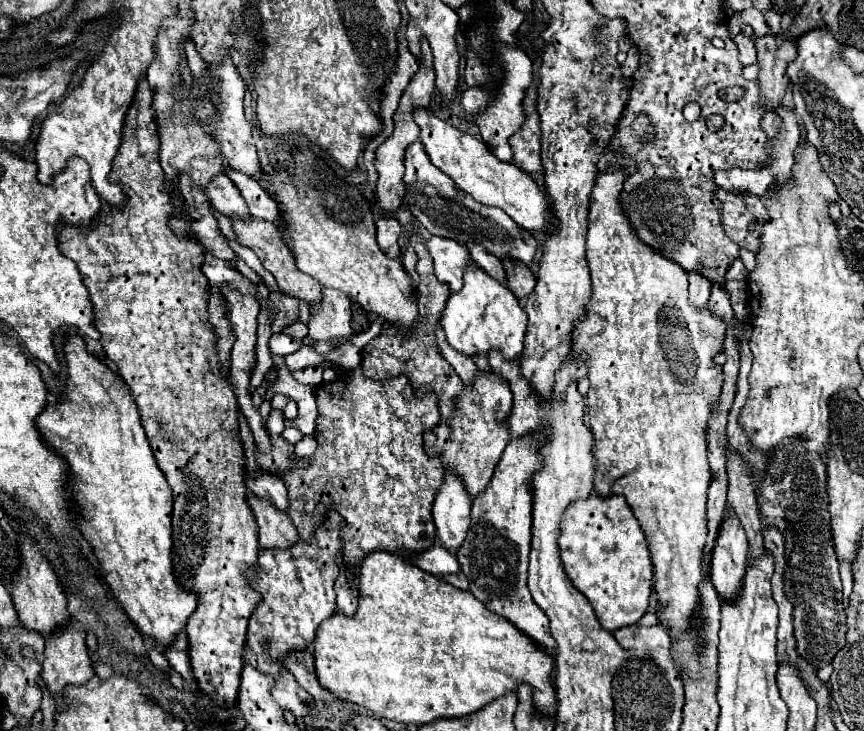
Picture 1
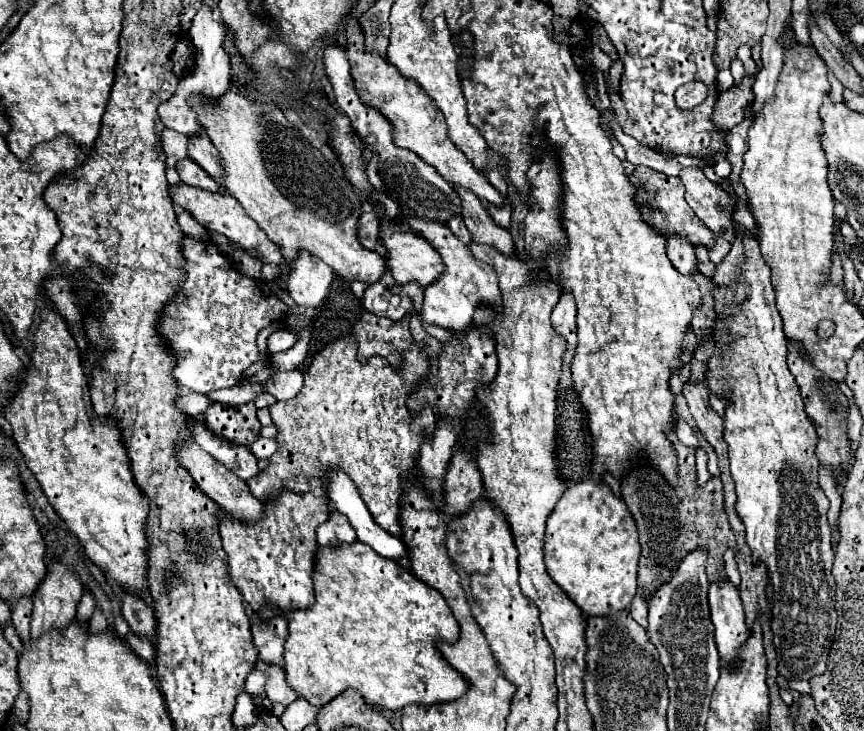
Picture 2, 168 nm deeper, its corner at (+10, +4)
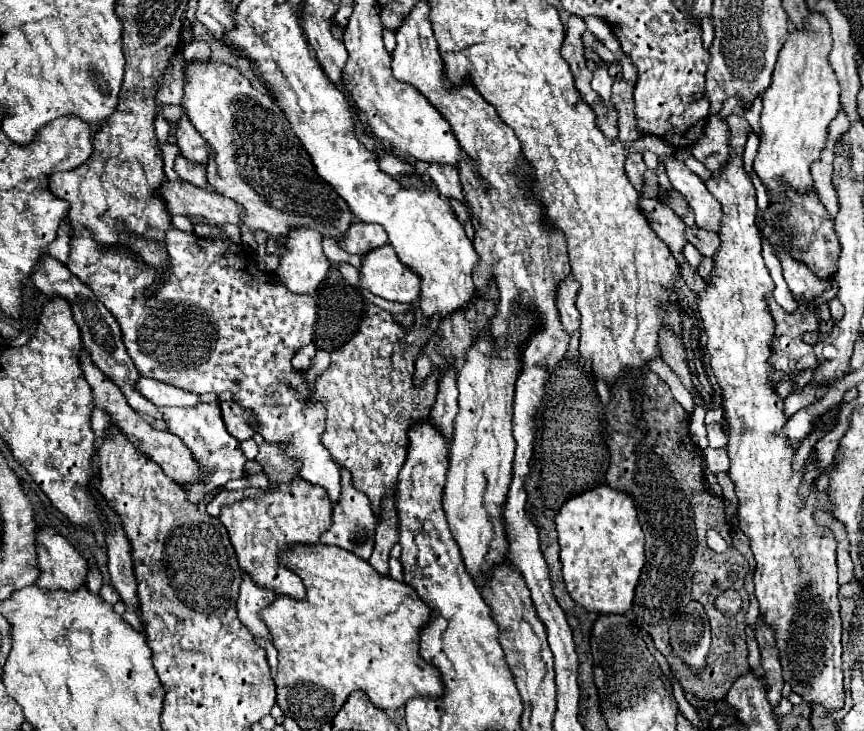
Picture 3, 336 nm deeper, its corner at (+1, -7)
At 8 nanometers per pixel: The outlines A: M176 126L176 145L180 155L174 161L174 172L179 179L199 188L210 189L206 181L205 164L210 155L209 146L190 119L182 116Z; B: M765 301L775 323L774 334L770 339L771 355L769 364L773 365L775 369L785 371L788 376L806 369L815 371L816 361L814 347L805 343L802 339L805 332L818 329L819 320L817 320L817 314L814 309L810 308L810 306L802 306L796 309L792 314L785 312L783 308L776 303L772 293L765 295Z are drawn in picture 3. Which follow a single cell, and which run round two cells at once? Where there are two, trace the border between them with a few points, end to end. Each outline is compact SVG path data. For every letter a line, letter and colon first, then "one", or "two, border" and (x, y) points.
A: two, border (180, 154), (192, 159), (204, 164)
B: one

